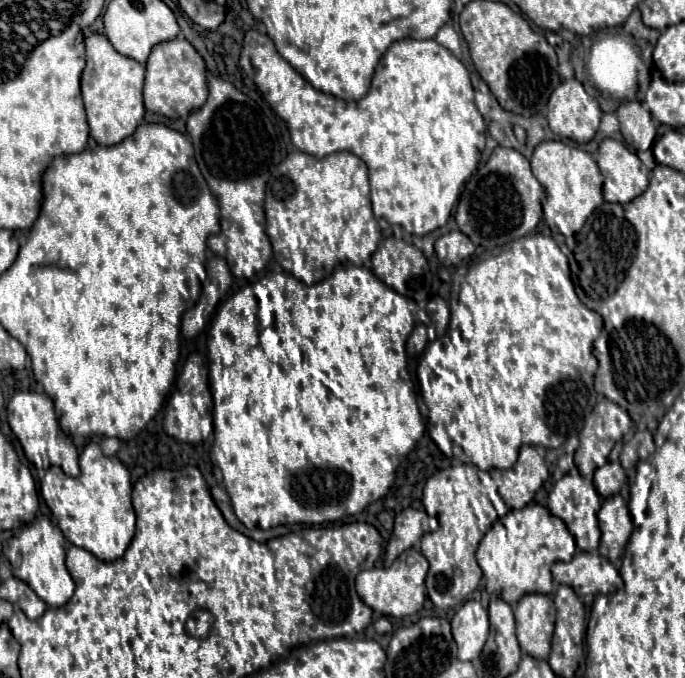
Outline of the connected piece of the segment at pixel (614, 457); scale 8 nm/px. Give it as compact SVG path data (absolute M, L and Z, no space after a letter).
M614 448L614 452L608 456L608 462L594 472L594 486L602 498L608 498L618 494L626 480L626 472L618 460L618 448Z

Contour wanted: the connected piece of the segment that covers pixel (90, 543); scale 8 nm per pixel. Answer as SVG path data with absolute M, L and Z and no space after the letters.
M96 442L84 446L80 454L80 470L82 474L78 478L70 478L60 466L50 466L40 482L40 494L46 500L52 518L58 522L66 540L70 540L74 546L86 548L104 562L116 560L126 552L136 524L134 508L130 502L130 472L116 456L104 456Z

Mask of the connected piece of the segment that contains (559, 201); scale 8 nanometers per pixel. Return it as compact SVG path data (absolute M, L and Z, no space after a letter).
M552 140L552 142L540 142L534 148L530 164L532 164L534 176L538 178L538 182L542 184L542 188L545 190L544 221L552 233L559 233L564 236L575 235L584 226L584 222L592 214L592 210L604 202L602 178L600 178L600 170L596 166L594 158L576 146Z

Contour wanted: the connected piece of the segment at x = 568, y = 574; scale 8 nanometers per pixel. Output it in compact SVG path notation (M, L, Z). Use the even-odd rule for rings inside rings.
M576 552L570 562L556 562L552 576L558 584L572 586L580 598L624 588L620 573L612 563L590 552Z

